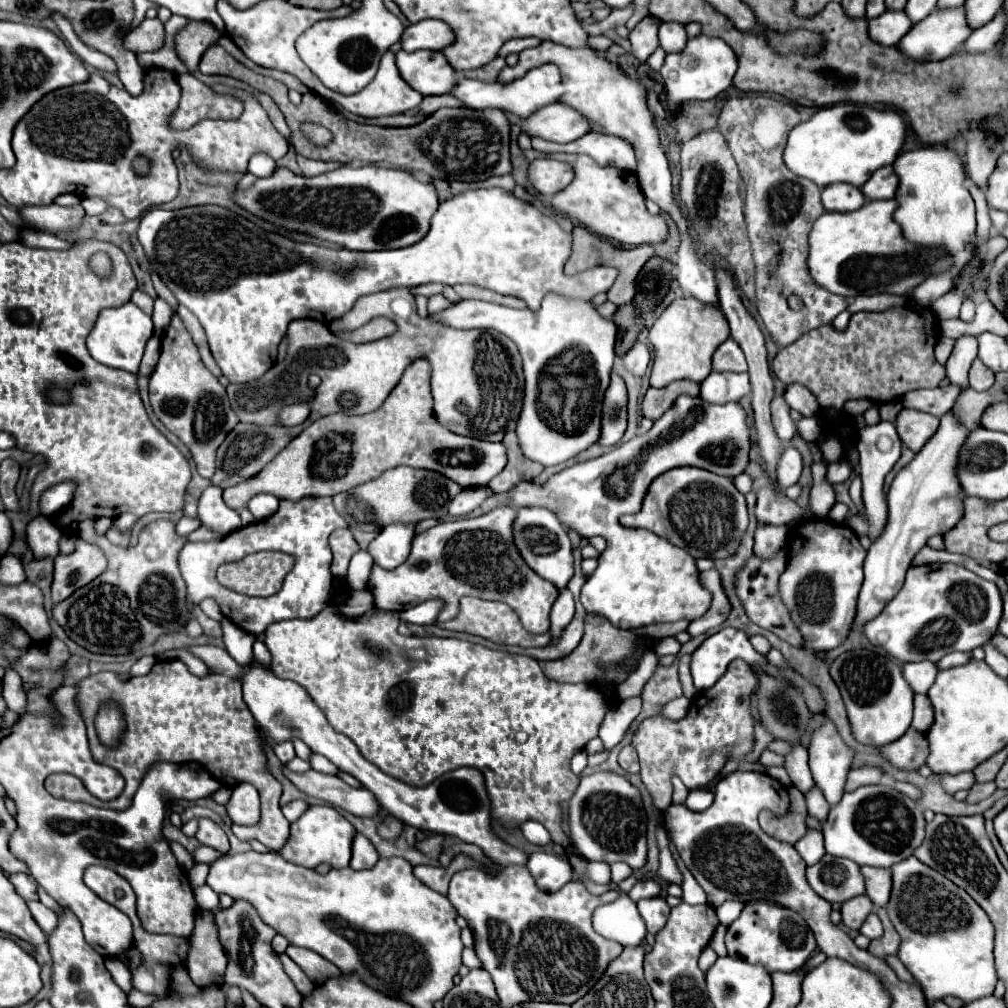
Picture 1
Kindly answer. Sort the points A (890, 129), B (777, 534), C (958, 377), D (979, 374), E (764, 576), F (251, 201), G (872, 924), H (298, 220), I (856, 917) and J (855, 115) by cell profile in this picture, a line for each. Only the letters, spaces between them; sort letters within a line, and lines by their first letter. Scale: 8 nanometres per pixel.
A J
B
C
D
E
F H
G
I

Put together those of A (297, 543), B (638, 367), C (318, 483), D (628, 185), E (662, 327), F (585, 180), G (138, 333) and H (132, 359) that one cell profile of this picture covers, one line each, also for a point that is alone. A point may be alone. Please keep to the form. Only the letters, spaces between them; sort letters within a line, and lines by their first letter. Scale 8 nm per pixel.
A
B
C
D F
E
G H

